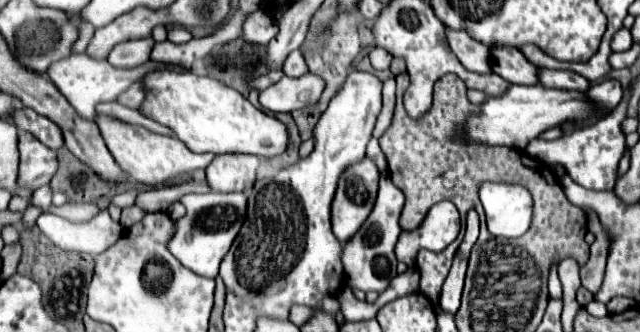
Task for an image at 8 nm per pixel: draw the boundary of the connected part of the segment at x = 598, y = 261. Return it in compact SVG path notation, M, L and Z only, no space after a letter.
M597 216L589 222L589 226L593 226L593 234L597 240L591 244L589 262L581 268L581 284L595 294L603 284L605 252L609 250L609 244L605 244L605 236L601 236L601 224L597 224Z

